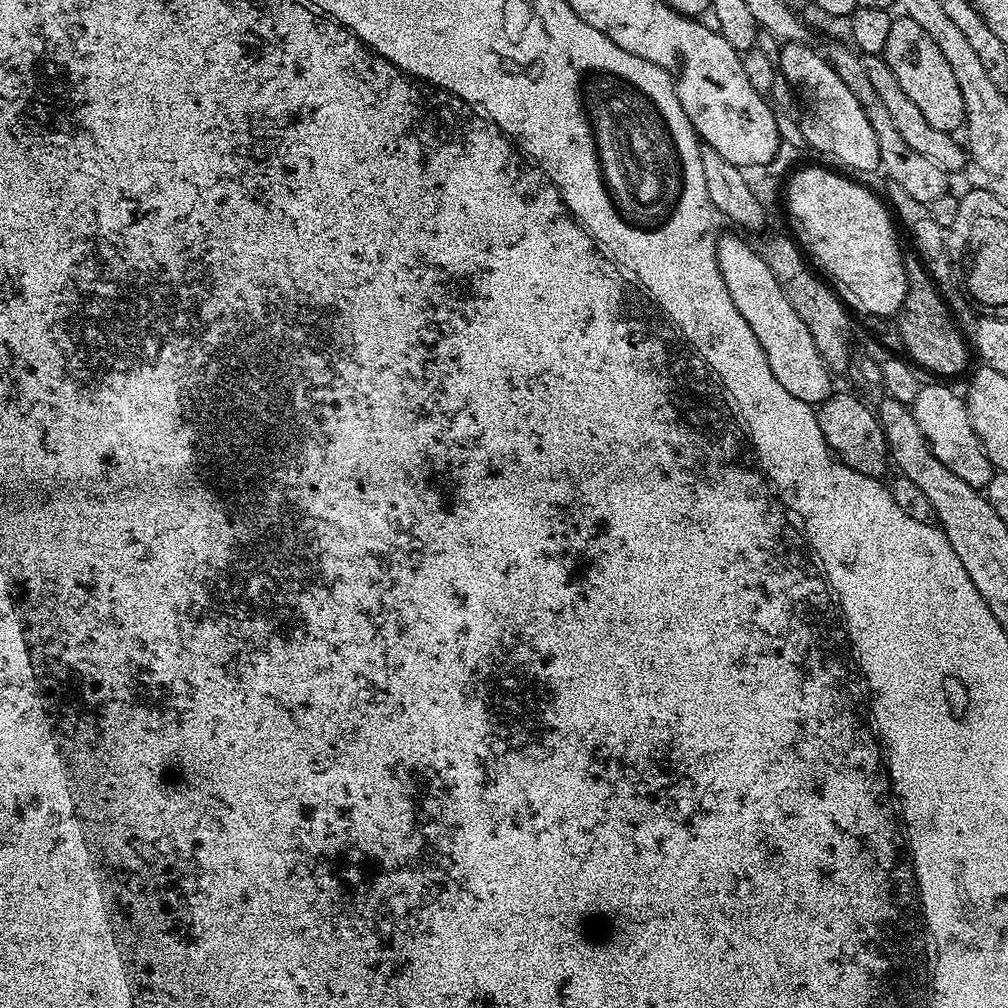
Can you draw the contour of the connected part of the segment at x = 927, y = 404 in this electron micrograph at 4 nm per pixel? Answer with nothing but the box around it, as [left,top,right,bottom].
[911,382,994,489]

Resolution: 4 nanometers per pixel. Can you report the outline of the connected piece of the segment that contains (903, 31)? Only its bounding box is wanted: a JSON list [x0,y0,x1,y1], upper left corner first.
[882,15,964,133]

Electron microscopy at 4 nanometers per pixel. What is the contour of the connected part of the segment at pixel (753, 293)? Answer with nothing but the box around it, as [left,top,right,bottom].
[716,235,834,406]

